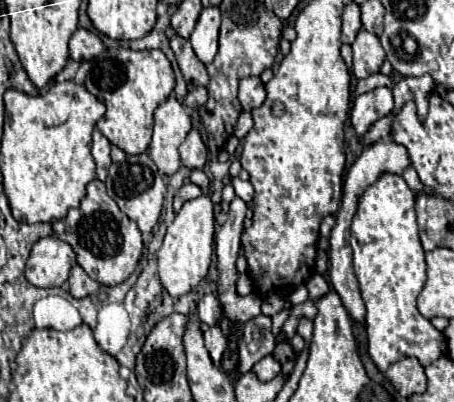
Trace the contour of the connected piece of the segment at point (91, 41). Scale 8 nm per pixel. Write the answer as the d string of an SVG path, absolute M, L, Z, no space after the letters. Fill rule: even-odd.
M78 27L78 31L70 37L68 47L70 47L70 57L78 63L90 61L90 59L94 59L94 57L98 57L100 53L106 51L102 39L96 33L82 29L82 27Z

